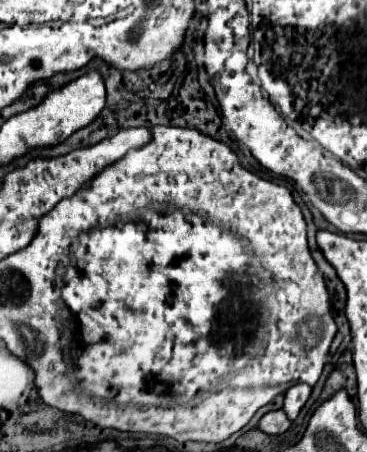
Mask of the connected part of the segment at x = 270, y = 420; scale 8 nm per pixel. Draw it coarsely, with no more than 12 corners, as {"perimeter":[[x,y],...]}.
{"perimeter":[[282,410],[268,412],[260,420],[266,434],[284,434],[290,420]]}

